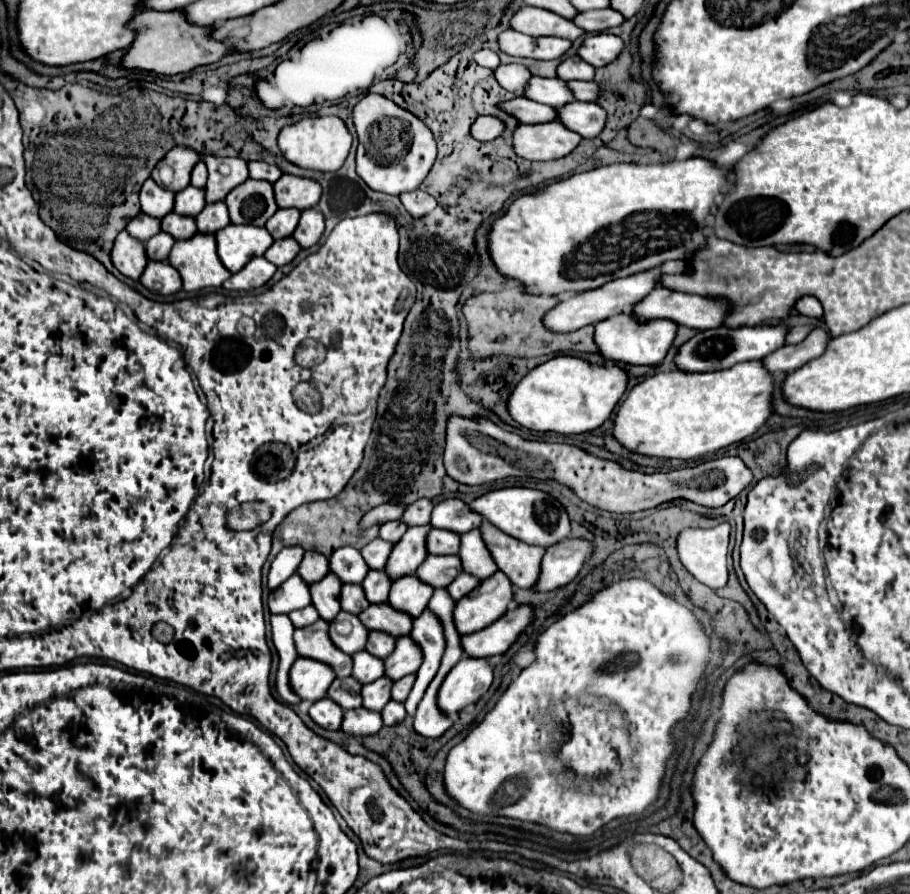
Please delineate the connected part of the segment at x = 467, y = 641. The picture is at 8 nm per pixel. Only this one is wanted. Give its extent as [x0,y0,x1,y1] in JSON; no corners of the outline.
[462,604,534,658]

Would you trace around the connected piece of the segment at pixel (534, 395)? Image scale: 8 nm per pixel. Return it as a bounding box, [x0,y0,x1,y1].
[508,356,630,434]

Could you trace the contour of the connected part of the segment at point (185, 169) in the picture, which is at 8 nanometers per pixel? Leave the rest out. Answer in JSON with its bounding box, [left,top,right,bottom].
[152,146,200,192]

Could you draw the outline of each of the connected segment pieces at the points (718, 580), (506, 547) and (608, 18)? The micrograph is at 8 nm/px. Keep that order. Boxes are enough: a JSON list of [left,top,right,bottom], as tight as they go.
[[676,522,730,588],[482,520,546,588],[572,8,626,32]]

